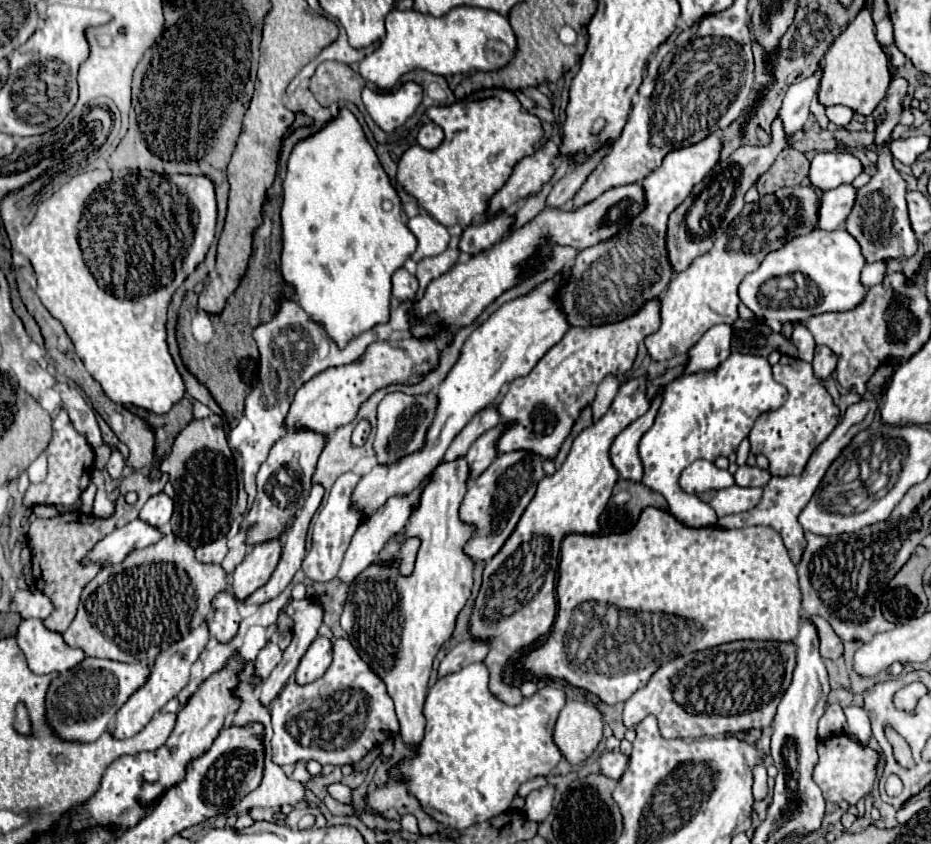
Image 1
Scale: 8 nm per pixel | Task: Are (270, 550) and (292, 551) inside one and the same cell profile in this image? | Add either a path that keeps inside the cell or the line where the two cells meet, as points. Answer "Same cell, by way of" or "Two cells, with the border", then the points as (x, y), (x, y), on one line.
Two cells, with the border (239, 601), (246, 599), (251, 593), (257, 591), (259, 587), (263, 587), (269, 581), (281, 560), (283, 552), (282, 538)

